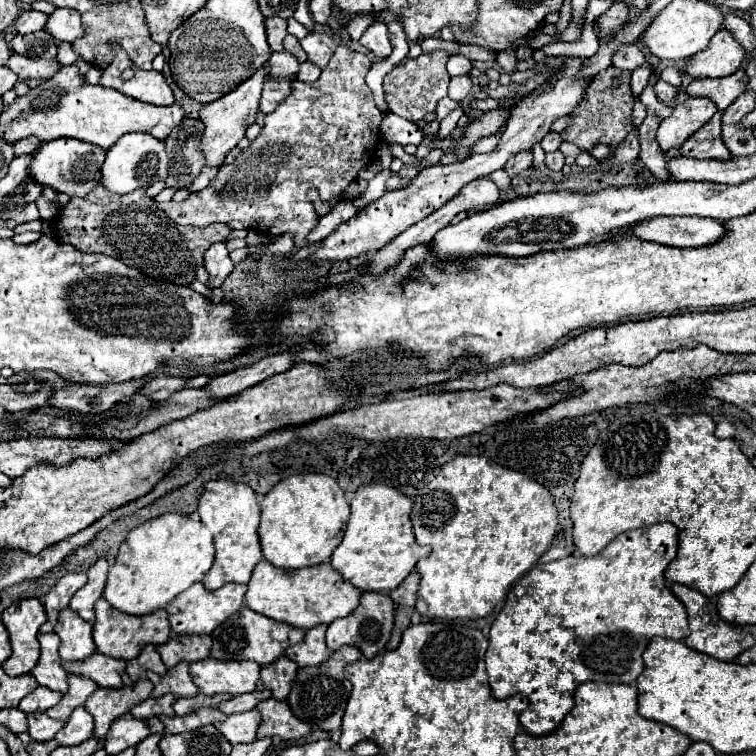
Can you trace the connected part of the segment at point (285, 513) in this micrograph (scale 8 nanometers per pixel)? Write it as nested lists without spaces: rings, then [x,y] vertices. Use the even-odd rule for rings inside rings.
[[[297,474],[281,480],[275,484],[261,502],[261,524],[259,524],[259,538],[263,556],[273,566],[285,568],[285,570],[299,570],[307,566],[317,566],[329,562],[333,550],[341,544],[345,524],[349,520],[349,502],[345,500],[343,490],[339,484],[325,474]]]

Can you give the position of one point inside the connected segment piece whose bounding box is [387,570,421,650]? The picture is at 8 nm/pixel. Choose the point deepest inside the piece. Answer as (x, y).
(405, 596)

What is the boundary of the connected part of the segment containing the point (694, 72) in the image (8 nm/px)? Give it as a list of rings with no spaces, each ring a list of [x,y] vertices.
[[[723,30],[715,40],[711,40],[711,48],[707,48],[707,52],[687,58],[681,70],[691,78],[719,78],[739,70],[743,60],[745,52],[741,44],[731,36],[731,32]]]

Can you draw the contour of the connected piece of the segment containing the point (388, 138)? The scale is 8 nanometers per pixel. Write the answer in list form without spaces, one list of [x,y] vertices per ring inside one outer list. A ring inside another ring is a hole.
[[[385,114],[383,118],[383,140],[385,142],[397,142],[397,144],[415,144],[419,146],[419,142],[423,140],[423,128],[419,128],[415,122],[409,122],[397,114]]]

